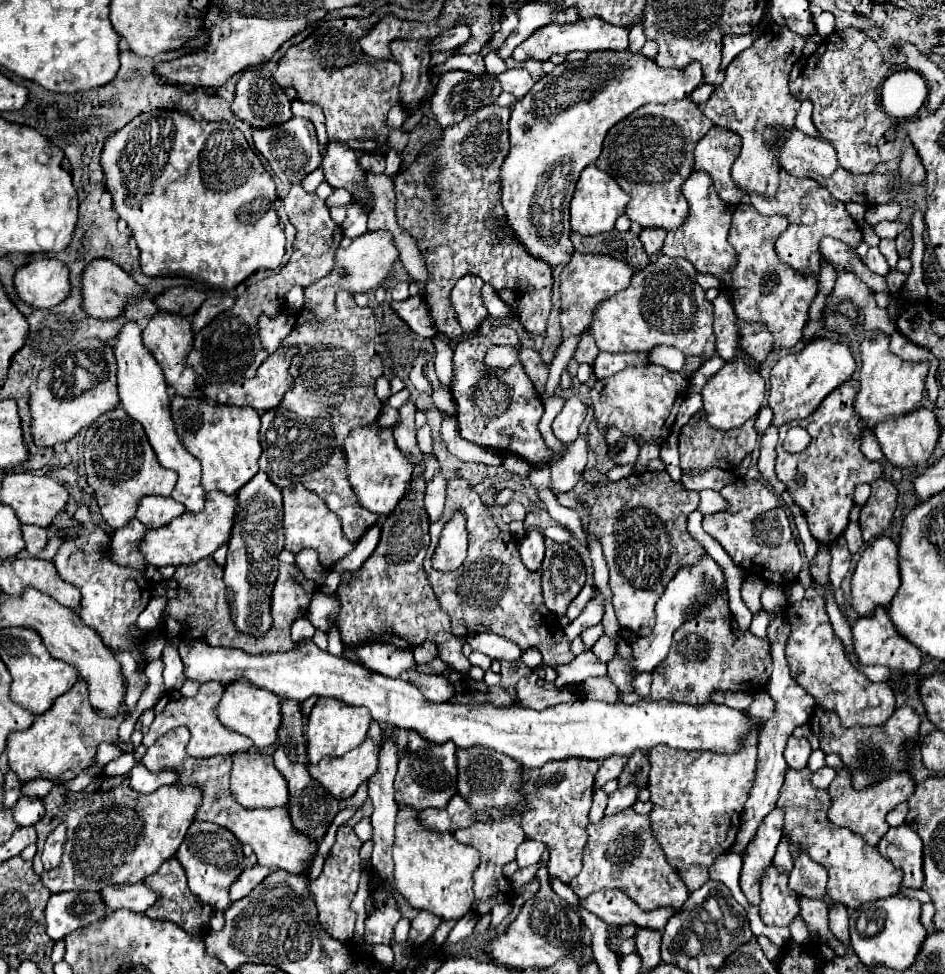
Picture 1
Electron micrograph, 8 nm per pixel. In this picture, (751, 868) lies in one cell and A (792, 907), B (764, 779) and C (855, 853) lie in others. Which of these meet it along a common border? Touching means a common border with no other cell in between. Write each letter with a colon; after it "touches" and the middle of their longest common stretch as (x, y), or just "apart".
A: touches (759, 884)
B: touches (756, 831)
C: touches (784, 817)

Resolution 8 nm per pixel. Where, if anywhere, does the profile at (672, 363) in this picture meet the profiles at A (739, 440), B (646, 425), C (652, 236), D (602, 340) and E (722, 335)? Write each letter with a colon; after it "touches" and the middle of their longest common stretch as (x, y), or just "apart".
A: apart
B: touches (664, 367)
C: apart
D: touches (669, 345)
E: apart

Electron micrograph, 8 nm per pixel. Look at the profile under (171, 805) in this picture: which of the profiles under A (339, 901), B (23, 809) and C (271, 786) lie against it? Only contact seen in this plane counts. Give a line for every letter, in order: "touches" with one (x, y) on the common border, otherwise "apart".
A: apart
B: touches (44, 812)
C: apart

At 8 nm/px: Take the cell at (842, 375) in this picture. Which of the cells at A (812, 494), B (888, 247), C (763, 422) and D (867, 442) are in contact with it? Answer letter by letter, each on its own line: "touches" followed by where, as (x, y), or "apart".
A: touches (817, 407)
B: apart
C: touches (772, 413)
D: apart

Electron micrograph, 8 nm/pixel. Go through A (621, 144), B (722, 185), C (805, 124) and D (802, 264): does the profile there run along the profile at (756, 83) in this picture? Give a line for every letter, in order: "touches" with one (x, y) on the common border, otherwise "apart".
A: touches (706, 116)
B: touches (736, 158)
C: touches (798, 111)
D: touches (767, 195)

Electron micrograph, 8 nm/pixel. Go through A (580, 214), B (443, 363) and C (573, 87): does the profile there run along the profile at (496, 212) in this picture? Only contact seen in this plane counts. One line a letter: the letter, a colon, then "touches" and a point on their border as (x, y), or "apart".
A: apart
B: touches (447, 336)
C: touches (504, 208)

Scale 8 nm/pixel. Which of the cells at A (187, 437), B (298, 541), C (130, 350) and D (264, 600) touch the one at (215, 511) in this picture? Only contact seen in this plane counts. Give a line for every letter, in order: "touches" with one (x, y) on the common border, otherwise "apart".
A: touches (222, 492)
B: apart
C: touches (202, 508)
D: touches (233, 519)

